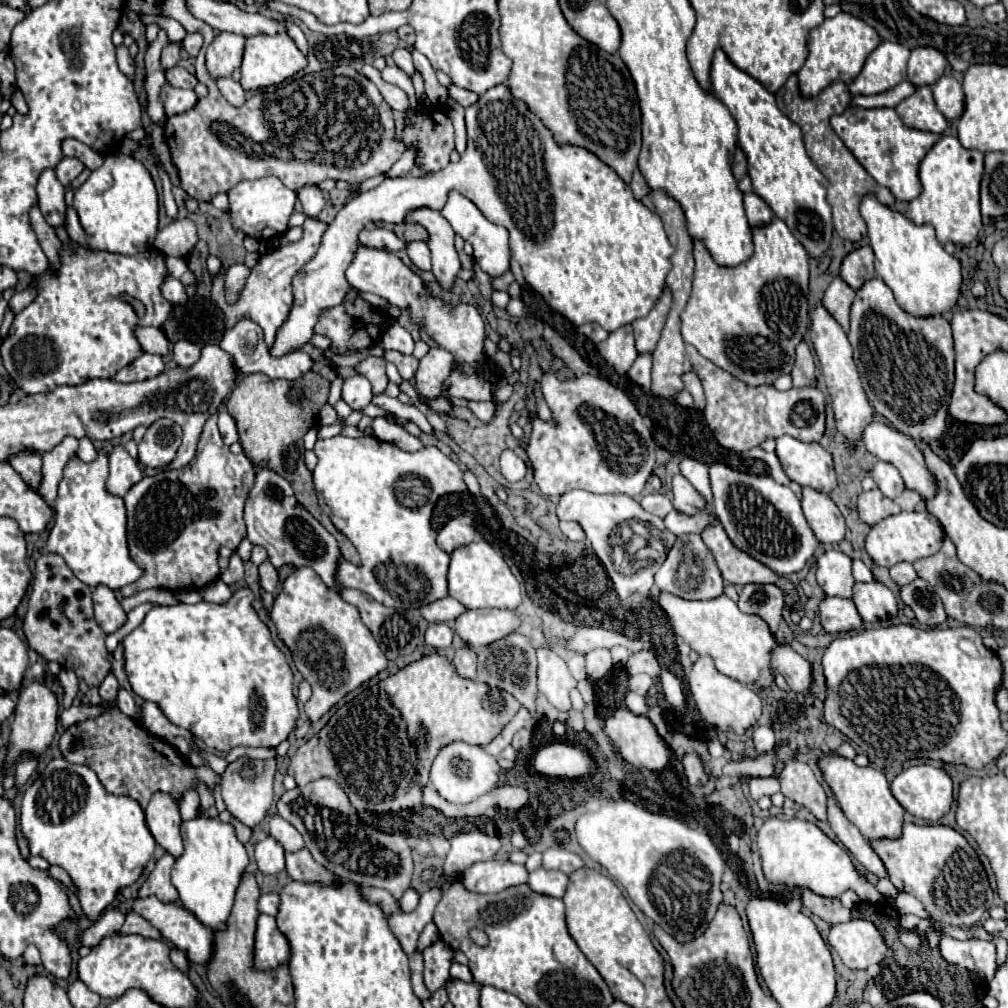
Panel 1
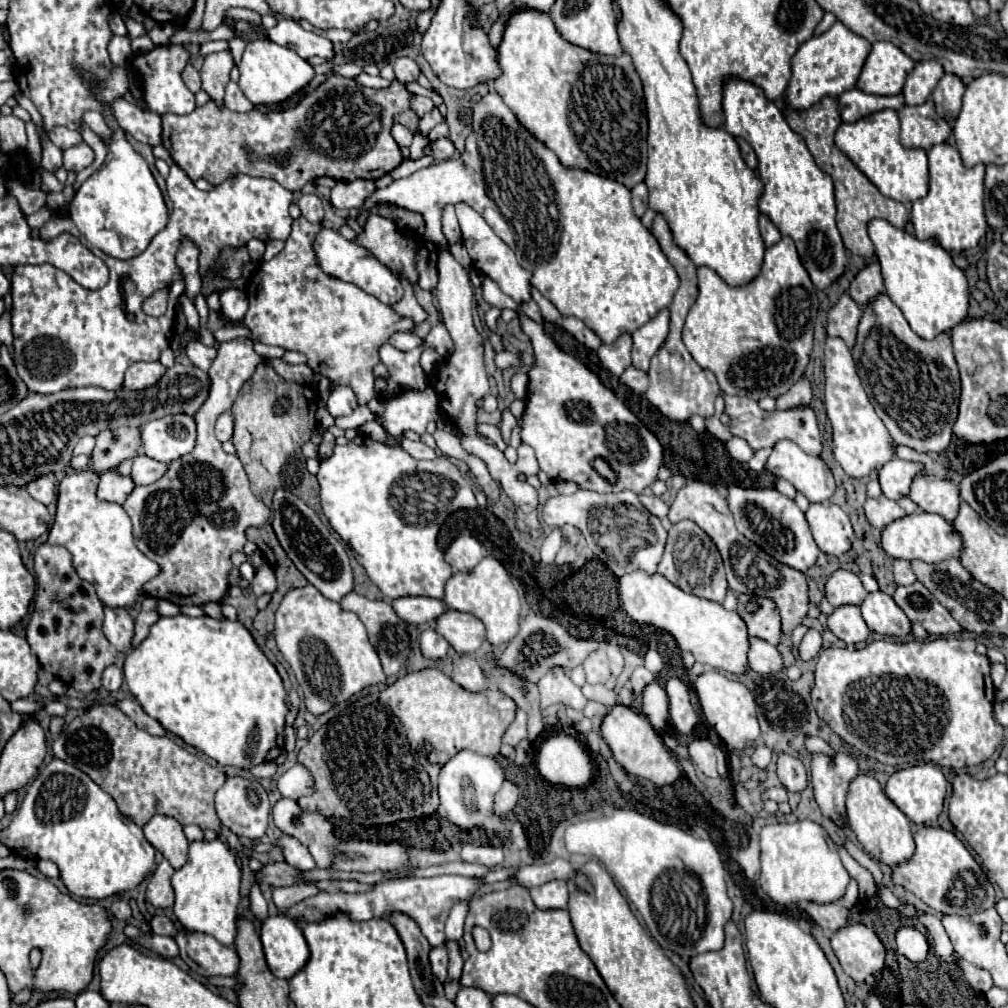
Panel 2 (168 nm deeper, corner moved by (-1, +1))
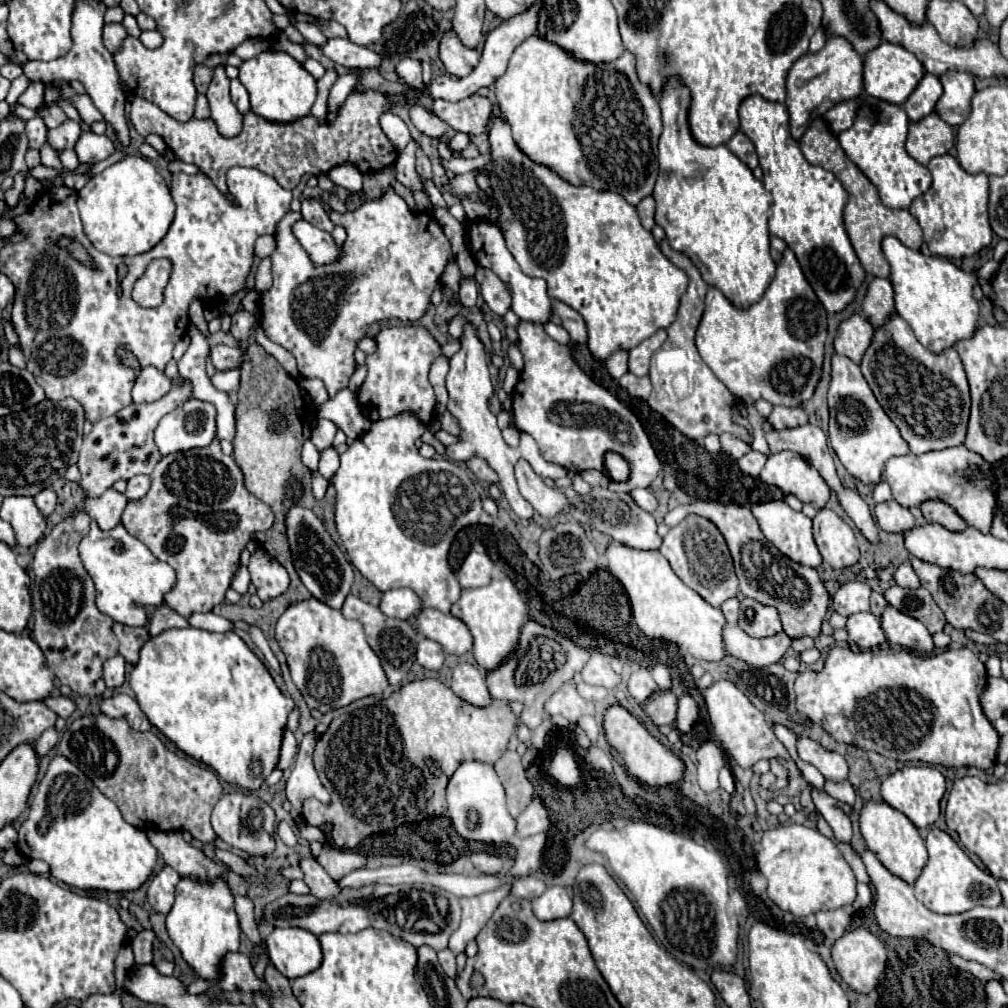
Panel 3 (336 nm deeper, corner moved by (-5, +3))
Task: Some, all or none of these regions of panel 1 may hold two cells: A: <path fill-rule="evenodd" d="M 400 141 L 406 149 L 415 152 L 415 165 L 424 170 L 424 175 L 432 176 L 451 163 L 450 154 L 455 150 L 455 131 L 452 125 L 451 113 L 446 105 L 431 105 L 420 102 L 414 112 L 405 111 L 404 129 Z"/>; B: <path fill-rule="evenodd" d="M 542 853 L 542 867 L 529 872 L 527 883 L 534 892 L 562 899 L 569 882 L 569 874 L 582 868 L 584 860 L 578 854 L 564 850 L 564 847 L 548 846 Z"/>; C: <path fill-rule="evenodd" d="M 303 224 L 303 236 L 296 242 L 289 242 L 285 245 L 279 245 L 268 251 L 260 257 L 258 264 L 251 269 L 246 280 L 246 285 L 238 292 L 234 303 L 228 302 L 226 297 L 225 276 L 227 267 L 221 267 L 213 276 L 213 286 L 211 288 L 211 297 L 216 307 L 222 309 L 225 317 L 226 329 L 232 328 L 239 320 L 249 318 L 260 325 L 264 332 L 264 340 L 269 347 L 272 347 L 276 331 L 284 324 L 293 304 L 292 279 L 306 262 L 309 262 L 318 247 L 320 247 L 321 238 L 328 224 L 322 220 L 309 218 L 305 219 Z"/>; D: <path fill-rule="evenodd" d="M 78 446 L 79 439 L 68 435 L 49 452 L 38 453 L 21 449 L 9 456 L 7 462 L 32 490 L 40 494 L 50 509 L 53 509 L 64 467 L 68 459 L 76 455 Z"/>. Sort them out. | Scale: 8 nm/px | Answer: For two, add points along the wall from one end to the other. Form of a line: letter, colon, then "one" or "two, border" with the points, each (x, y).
A: one
B: two, border (542, 867), (559, 869), (568, 875)
C: one
D: two, border (41, 453), (41, 478), (36, 488), (37, 490)

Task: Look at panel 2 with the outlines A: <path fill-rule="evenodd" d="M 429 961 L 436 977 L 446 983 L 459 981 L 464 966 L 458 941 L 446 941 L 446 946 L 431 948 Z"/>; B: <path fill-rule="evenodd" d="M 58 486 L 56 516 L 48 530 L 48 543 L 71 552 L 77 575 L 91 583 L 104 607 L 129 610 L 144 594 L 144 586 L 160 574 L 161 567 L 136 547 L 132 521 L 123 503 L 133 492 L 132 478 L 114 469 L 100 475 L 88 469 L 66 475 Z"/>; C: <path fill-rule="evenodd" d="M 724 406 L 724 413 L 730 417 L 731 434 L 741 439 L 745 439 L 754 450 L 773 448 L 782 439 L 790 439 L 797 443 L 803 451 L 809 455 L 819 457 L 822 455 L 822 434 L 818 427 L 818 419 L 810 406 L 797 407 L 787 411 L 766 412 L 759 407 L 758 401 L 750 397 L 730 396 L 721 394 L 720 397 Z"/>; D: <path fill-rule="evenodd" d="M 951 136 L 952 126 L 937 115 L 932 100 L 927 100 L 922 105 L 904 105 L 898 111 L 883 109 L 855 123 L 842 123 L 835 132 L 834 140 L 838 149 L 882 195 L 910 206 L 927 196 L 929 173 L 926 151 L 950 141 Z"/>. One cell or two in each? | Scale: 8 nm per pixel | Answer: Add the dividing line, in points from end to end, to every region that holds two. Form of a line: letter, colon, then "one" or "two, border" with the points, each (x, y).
A: two, border (446, 946), (447, 963), (448, 980)
B: two, border (100, 476), (96, 488), (96, 496), (102, 501), (116, 502), (121, 506)
C: one
D: two, border (898, 111), (899, 141), (906, 148), (922, 148), (925, 152)

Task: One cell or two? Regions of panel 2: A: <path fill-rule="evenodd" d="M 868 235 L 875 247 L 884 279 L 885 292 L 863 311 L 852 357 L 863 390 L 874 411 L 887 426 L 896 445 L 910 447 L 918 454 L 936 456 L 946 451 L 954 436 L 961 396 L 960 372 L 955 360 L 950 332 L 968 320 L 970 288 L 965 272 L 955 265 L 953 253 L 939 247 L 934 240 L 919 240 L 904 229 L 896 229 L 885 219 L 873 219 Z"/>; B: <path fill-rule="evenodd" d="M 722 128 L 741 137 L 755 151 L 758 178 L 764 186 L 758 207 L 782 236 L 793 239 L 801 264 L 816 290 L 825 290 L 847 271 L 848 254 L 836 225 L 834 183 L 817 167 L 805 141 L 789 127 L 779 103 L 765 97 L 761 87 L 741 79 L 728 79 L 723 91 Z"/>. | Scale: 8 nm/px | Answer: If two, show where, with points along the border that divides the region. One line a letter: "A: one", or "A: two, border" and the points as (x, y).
A: two, border (885, 291), (909, 326), (922, 338), (932, 339), (941, 332), (949, 334)
B: one

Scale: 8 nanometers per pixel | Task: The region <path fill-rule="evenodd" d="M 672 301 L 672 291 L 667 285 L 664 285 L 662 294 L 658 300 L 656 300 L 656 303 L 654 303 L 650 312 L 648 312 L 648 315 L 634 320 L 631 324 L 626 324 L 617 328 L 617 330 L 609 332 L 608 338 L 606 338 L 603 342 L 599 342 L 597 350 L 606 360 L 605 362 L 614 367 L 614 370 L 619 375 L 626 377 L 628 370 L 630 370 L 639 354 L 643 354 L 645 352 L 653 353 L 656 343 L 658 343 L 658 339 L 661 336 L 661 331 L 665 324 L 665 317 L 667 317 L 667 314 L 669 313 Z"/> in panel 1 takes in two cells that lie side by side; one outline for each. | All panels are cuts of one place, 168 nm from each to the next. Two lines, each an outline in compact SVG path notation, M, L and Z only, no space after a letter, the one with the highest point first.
M664 285L662 294L656 300L648 315L631 323L636 350L639 354L653 353L653 350L655 350L672 301L672 291L667 285Z
M631 324L609 332L608 338L599 342L597 348L605 362L614 367L614 370L623 377L626 377L628 370L639 356Z

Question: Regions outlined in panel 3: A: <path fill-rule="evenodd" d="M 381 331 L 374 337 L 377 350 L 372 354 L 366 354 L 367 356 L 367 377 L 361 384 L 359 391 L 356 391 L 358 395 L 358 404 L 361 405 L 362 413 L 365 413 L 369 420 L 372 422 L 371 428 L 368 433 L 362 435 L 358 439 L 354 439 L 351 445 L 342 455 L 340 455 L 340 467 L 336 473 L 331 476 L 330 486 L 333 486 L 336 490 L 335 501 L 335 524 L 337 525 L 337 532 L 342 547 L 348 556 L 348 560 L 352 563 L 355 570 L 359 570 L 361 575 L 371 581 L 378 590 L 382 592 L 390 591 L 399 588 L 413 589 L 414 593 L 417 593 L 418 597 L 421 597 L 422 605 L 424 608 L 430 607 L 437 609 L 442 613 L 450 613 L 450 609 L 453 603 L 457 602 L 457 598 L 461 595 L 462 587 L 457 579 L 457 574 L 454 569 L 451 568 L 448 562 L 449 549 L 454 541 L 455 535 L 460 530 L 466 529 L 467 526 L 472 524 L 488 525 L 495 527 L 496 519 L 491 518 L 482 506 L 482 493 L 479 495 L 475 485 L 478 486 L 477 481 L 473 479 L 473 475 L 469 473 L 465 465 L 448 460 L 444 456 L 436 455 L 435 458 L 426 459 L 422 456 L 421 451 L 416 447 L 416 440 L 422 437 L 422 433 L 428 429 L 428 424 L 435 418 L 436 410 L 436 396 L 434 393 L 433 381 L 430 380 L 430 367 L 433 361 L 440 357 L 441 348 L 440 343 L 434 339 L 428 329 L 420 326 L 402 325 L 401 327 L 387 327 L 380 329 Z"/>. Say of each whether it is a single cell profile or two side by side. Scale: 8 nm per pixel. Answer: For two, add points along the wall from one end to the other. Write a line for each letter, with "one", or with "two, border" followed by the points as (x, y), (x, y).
A: two, border (372, 422), (392, 416), (400, 411), (411, 411), (422, 422), (427, 424)

